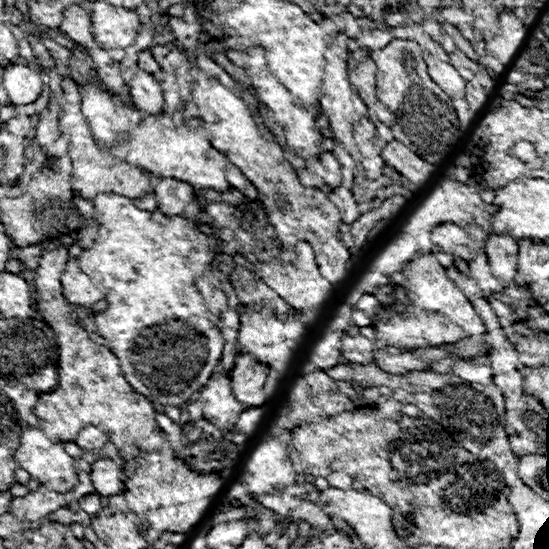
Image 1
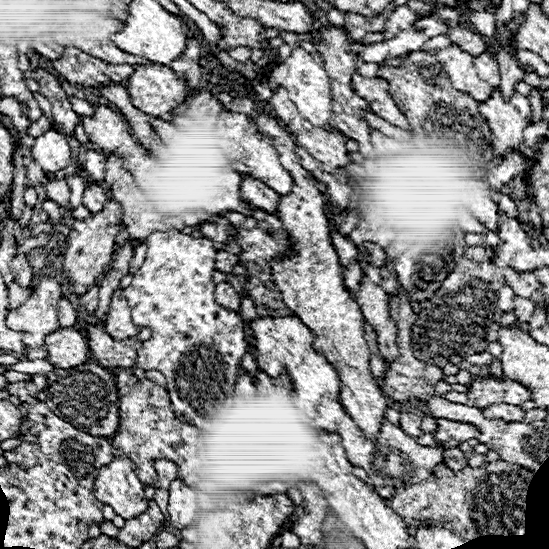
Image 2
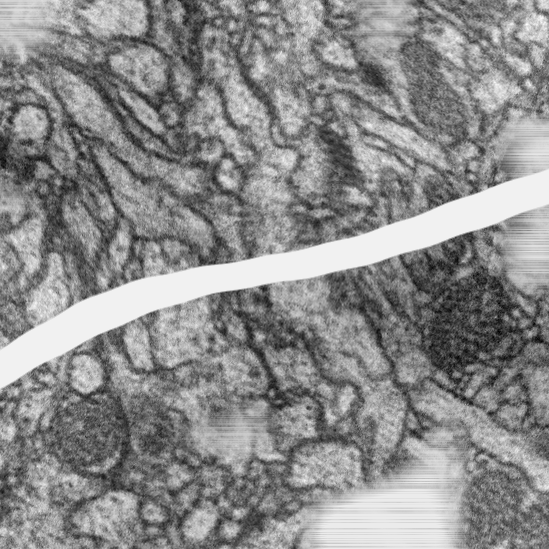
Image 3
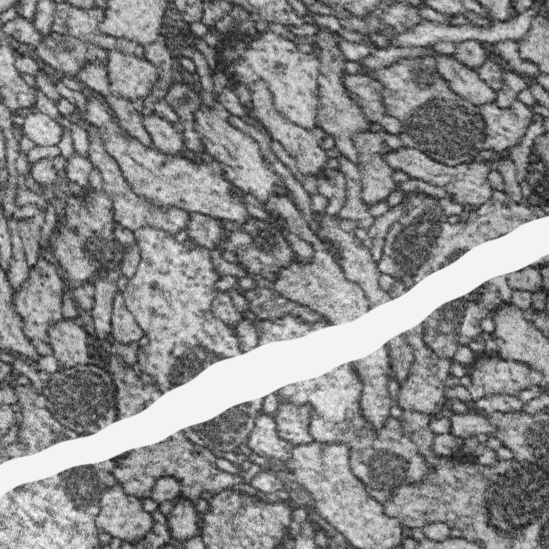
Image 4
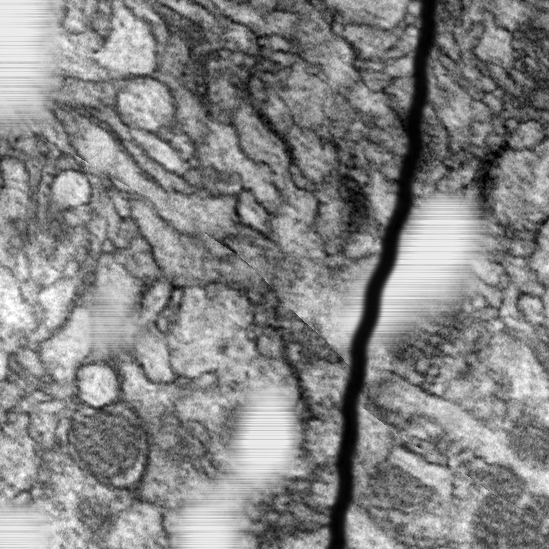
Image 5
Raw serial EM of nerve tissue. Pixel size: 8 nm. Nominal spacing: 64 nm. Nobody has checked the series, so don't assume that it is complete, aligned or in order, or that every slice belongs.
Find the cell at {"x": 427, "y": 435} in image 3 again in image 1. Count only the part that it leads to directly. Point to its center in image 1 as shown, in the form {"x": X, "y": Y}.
{"x": 372, "y": 376}

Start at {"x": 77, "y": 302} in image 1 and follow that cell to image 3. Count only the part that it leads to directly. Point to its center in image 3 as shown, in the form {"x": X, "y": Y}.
{"x": 136, "y": 337}

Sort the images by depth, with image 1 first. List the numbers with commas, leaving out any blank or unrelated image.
1, 4, 2, 5, 3

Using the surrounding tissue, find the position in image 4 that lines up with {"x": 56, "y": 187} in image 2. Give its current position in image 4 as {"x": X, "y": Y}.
{"x": 45, "y": 161}

